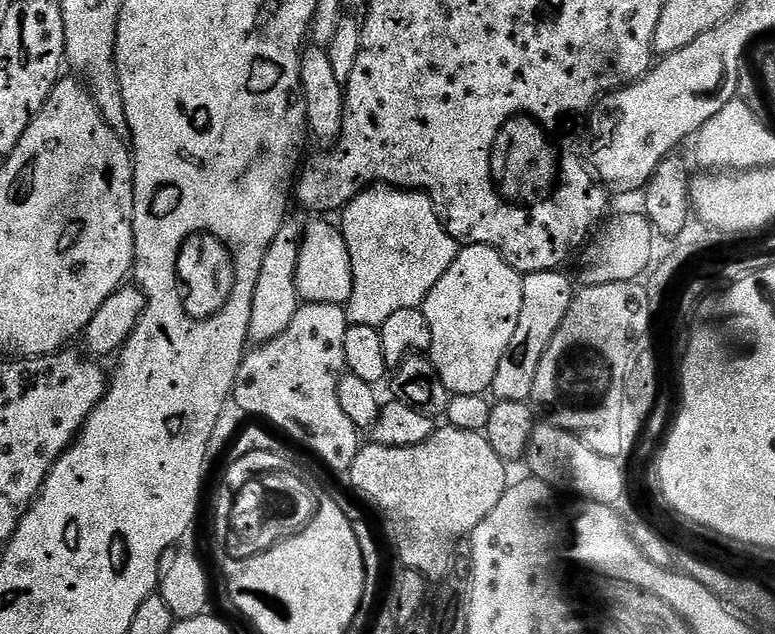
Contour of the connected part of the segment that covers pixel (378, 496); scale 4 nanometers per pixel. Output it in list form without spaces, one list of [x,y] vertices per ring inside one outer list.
[[[451,426],[437,427],[426,442],[418,446],[378,446],[371,442],[361,447],[360,453],[346,473],[352,479],[352,488],[364,500],[369,500],[380,511],[384,519],[384,532],[396,551],[396,556],[403,567],[414,570],[424,576],[425,581],[443,582],[448,579],[457,559],[456,551],[460,543],[471,537],[473,530],[498,506],[502,494],[510,487],[508,480],[509,465],[490,446],[483,432],[467,432]]]

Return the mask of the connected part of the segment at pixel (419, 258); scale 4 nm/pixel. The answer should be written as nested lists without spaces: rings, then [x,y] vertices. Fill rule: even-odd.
[[[373,185],[349,200],[340,215],[340,229],[348,248],[353,276],[351,296],[344,306],[351,324],[377,328],[397,310],[421,307],[430,290],[453,264],[460,249],[459,243],[438,219],[432,200],[419,190]]]

